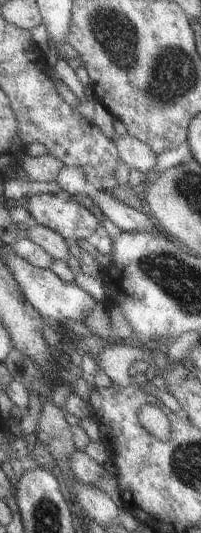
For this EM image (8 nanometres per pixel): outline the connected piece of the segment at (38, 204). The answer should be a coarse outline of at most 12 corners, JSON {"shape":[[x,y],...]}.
{"shape":[[29,196],[31,221],[95,240],[99,220],[71,197]]}

